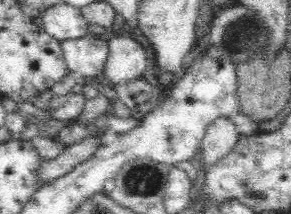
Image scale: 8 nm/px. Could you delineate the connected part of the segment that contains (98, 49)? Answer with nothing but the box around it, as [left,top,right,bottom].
[61,35,109,79]

